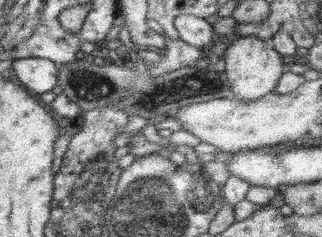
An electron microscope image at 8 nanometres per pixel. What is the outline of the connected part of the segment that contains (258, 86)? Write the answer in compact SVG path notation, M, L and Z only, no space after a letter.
M239 36L223 53L223 73L229 85L231 95L237 101L255 101L267 93L273 92L279 76L286 70L278 54L267 41L253 36Z

